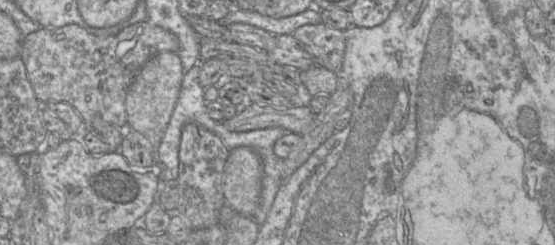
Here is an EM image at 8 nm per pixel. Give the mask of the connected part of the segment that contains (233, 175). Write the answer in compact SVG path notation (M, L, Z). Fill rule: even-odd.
M249 147L229 151L223 173L225 203L240 215L252 217L262 191L262 161Z

